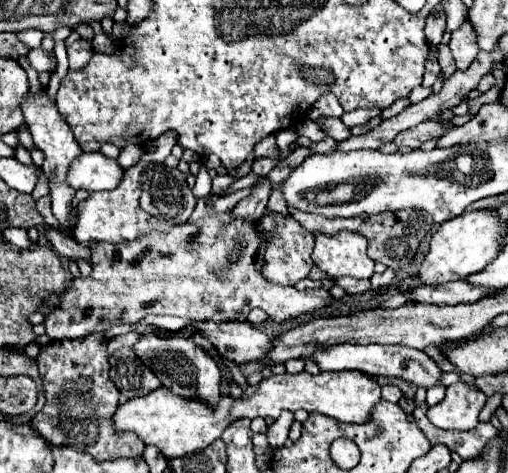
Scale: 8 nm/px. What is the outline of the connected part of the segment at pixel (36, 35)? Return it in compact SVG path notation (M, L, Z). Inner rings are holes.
M29 29L29 31L21 31L17 33L17 39L27 45L29 49L37 49L41 45L41 39L43 39L43 33L41 31L35 31L35 29Z

